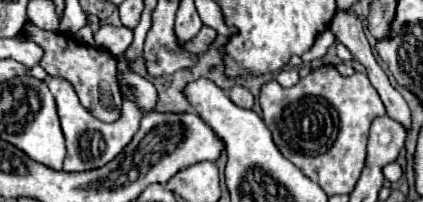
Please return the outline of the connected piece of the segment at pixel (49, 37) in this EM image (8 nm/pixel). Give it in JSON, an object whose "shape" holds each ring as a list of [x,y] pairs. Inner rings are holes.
{"shape":[[[28,22],[28,38],[38,42],[44,48],[44,58],[40,60],[40,66],[50,76],[62,76],[70,80],[80,96],[82,106],[88,108],[88,112],[92,112],[102,122],[116,122],[120,118],[122,94],[118,88],[118,78],[116,78],[116,60],[110,52],[84,46],[76,42],[72,36],[64,36],[60,32],[40,30],[32,22]]]}

